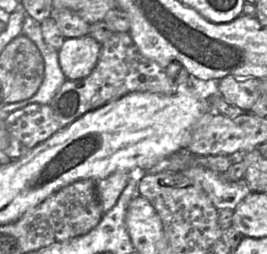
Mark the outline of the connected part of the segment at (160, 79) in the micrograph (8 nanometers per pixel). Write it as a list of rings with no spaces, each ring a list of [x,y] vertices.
[[[116,31],[101,44],[101,52],[93,71],[83,79],[67,79],[49,103],[49,107],[63,129],[85,113],[132,92],[150,92],[166,96],[182,94],[210,100],[218,94],[218,81],[200,80],[178,62],[162,67],[141,54],[128,32]]]

